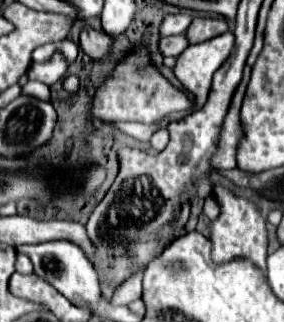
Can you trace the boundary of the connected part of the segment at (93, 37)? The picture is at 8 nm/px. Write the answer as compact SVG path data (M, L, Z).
M87 27L81 31L81 39L83 39L85 55L91 57L93 61L101 61L111 55L113 39L109 35L105 35L103 31L95 31L95 29Z

